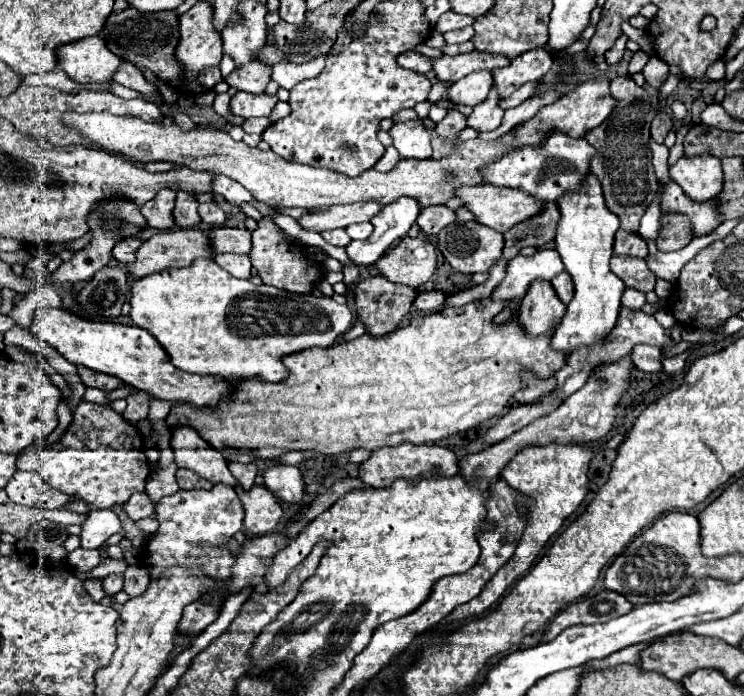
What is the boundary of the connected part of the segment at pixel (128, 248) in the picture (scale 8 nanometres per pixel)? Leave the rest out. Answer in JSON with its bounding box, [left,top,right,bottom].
[113,236,141,262]

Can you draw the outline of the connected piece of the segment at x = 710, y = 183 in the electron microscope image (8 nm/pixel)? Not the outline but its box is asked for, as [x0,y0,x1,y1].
[669,154,725,202]

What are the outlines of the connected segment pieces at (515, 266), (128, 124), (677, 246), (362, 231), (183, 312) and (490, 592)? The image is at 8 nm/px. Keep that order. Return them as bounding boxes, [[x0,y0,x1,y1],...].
[[491,248,563,300],[63,112,505,208],[657,216,691,252],[347,222,373,240],[129,258,353,382],[445,444,593,622]]

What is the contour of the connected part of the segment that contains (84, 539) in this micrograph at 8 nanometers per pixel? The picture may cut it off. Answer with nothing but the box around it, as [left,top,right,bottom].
[81,510,119,548]

